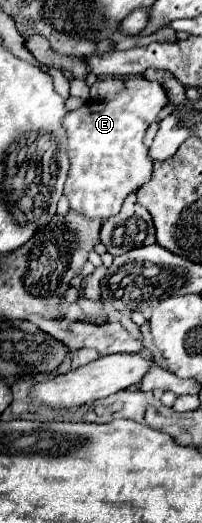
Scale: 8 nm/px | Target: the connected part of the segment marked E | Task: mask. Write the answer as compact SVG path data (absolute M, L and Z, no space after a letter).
M133 75L125 79L125 85L115 99L89 101L63 117L67 155L71 163L69 177L65 181L65 195L75 213L89 219L101 219L101 223L105 223L121 211L127 195L151 181L153 161L143 137L167 103L169 99L161 83L157 85L143 75Z

